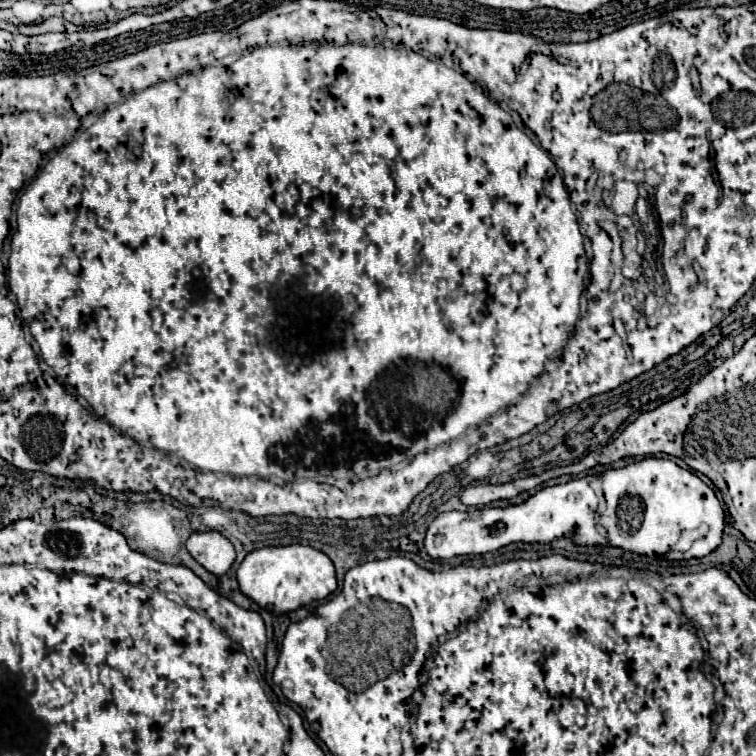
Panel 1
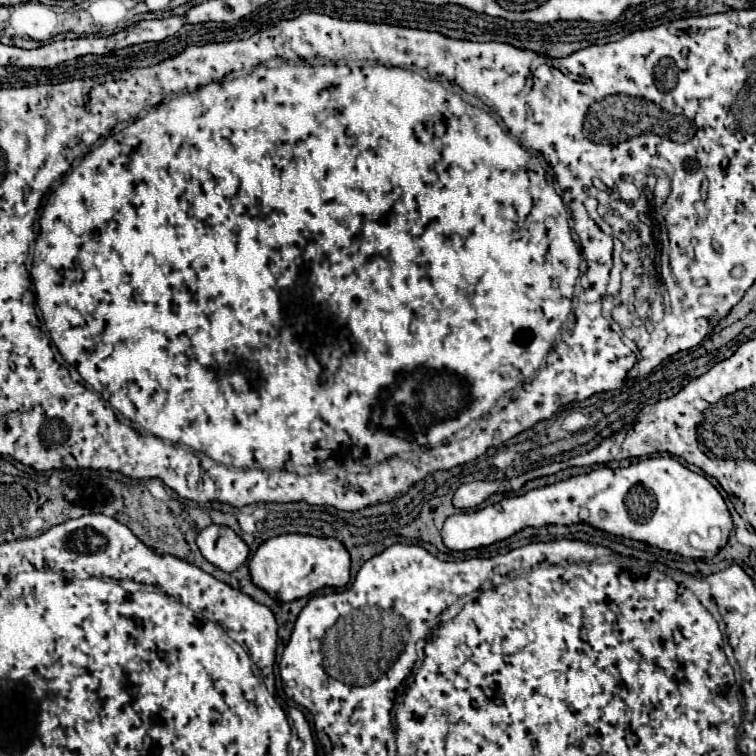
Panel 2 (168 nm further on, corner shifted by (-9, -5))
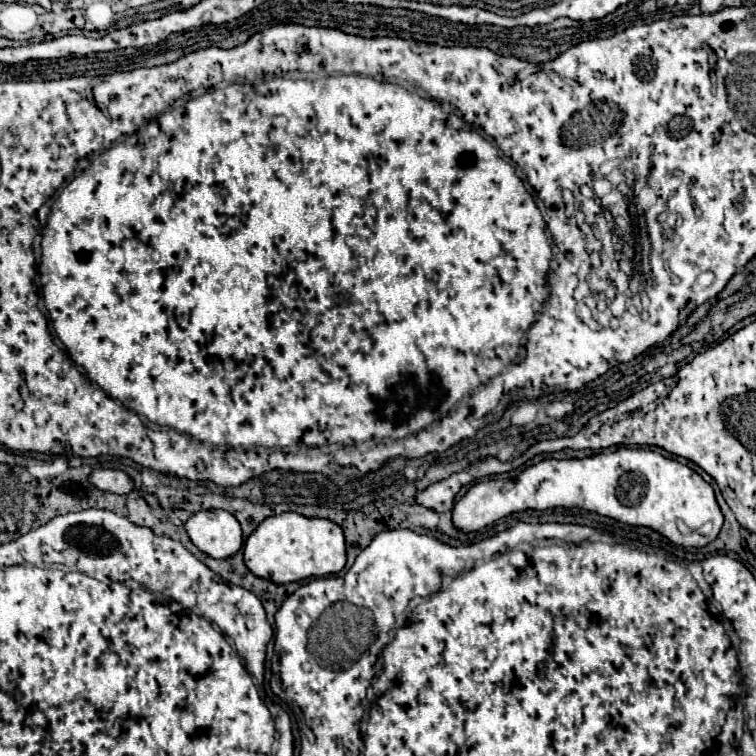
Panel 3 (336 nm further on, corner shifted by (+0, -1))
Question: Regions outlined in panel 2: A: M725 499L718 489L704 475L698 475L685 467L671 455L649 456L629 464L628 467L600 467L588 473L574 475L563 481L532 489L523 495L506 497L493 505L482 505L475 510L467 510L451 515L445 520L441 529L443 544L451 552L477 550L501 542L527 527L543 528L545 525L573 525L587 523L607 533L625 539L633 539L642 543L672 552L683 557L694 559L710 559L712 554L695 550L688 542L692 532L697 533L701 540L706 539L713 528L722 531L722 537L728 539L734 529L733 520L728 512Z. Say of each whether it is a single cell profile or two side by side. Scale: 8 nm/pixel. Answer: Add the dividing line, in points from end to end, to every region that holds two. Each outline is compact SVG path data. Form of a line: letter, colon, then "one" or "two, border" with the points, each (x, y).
A: one

